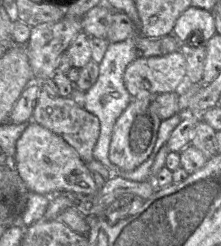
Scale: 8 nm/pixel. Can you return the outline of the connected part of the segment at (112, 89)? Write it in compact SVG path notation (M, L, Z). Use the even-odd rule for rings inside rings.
M135 36L129 37L122 42L109 43L105 55L101 63L99 64L98 79L96 83L87 92L85 92L84 109L96 116L100 123L100 135L93 150L94 160L97 160L104 166L106 166L110 170L110 172L114 174L114 177L121 177L127 180L143 182L149 180L150 169L154 163L158 151L164 144L167 143L172 131L182 121L184 115L181 113L176 113L172 117L161 121L158 129L157 140L155 142L152 153L150 154L148 159L136 169L132 171L123 171L110 162L109 146L114 125L117 119L132 101L130 94L125 88L123 76L127 66L136 58Z

